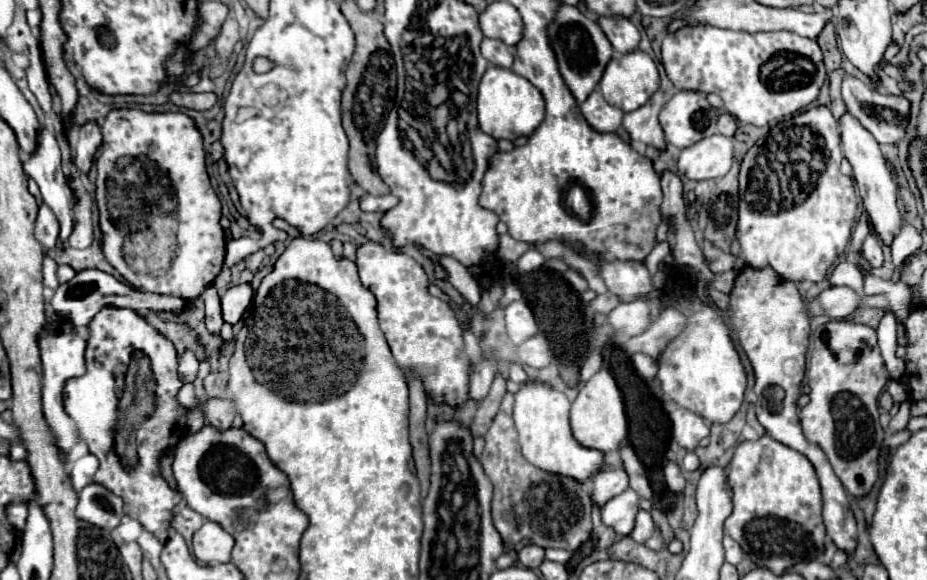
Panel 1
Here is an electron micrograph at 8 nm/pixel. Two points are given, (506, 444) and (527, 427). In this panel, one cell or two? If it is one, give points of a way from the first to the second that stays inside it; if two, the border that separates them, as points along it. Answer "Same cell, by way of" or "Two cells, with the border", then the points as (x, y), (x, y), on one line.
Two cells, with the border (513, 393), (515, 398), (513, 421), (523, 457), (539, 469), (553, 472), (554, 474), (561, 474), (562, 476), (569, 476), (578, 482), (586, 481)

